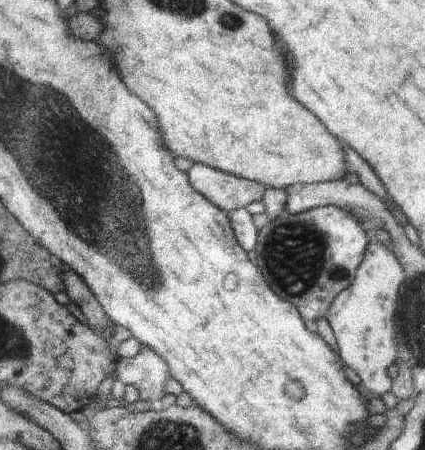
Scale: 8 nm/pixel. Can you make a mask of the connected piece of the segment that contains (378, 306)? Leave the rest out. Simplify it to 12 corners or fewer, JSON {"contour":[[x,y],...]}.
{"contour":[[370,242],[326,319],[365,388],[392,390],[406,270]]}

